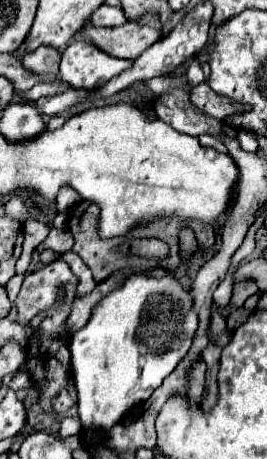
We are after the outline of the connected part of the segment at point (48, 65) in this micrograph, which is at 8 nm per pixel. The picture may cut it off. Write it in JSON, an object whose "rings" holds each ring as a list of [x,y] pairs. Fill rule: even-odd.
{"rings":[[[41,46],[37,48],[33,54],[25,54],[21,58],[23,66],[31,72],[37,72],[37,74],[55,74],[57,72],[57,60],[59,60],[59,52],[55,48],[47,48],[47,46]]]}

